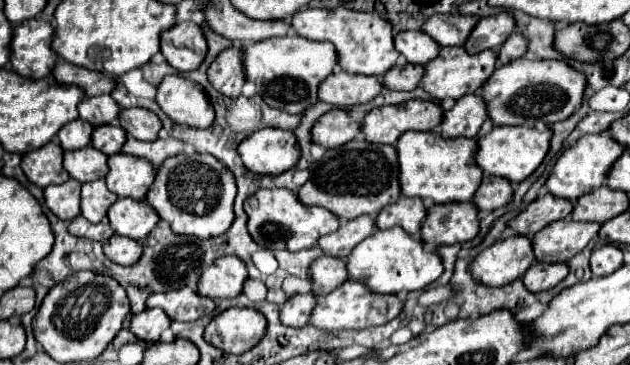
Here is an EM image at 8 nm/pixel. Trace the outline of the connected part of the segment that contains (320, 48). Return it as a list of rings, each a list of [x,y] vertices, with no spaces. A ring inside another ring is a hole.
[[[295,33],[241,45],[241,59],[245,79],[257,85],[257,95],[261,95],[269,107],[287,113],[303,113],[317,103],[317,85],[325,75],[333,73],[333,67],[337,65],[337,53],[329,41],[309,41]]]

